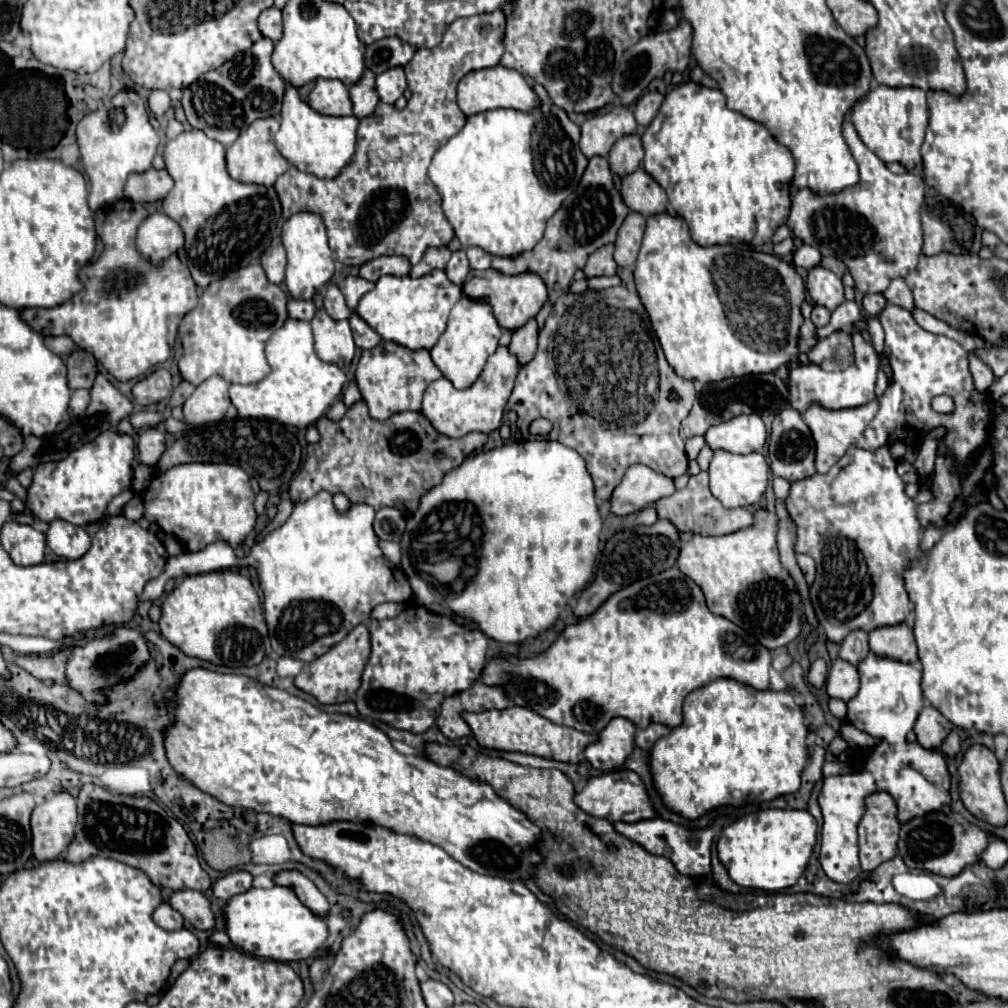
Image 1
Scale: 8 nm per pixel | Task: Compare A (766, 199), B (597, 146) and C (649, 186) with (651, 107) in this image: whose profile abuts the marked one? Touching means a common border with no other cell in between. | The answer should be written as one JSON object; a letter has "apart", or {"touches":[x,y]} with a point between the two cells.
{"A":{"touches":[658,111]},"B":{"touches":[634,115]},"C":"apart"}

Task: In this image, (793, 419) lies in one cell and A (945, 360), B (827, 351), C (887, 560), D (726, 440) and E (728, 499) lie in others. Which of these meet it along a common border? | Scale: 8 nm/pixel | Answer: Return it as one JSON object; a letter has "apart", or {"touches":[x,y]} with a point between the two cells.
{"A":{"touches":[813,441]},"B":"apart","C":{"touches":[804,477]},"D":{"touches":[766,441]},"E":{"touches":[768,464]}}

